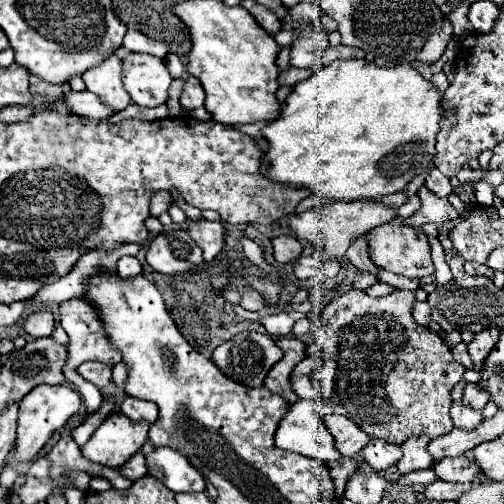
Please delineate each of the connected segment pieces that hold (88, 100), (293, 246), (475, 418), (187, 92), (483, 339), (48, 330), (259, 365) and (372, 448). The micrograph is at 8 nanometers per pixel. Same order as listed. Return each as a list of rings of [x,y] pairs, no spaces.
[[[69,91],[65,93],[65,101],[69,105],[69,109],[77,115],[89,117],[89,119],[97,119],[97,121],[105,121],[111,115],[115,115],[115,111],[111,107],[107,107],[99,97],[95,97],[91,91],[83,91],[83,93],[75,93]]]
[[[291,235],[275,237],[271,243],[273,243],[273,257],[275,257],[275,261],[279,261],[279,263],[291,263],[291,261],[295,261],[295,259],[301,255],[301,251],[303,251],[303,245],[301,245],[295,237],[291,237]]]
[[[453,403],[449,415],[451,415],[455,427],[463,427],[463,429],[475,429],[483,421],[481,411],[473,409],[473,407],[467,407],[463,403]]]
[[[187,77],[185,89],[181,93],[181,107],[193,111],[197,107],[203,107],[203,103],[205,103],[205,91],[201,81],[197,77]]]
[[[495,327],[485,329],[485,331],[481,331],[479,335],[475,335],[475,339],[467,345],[467,347],[469,347],[469,355],[471,355],[471,361],[473,361],[473,369],[475,369],[475,371],[481,371],[481,369],[483,369],[487,355],[491,353],[493,345],[497,343],[499,333],[501,333],[501,331],[495,329]]]
[[[37,311],[37,313],[31,313],[25,323],[23,323],[23,329],[29,337],[37,339],[37,337],[47,337],[53,333],[55,329],[55,319],[49,311]]]
[[[243,331],[213,351],[215,365],[233,381],[259,387],[269,369],[281,359],[281,349],[263,333]]]
[[[371,439],[369,445],[361,453],[367,459],[367,463],[373,469],[379,469],[379,471],[385,471],[387,467],[395,465],[403,457],[401,445],[389,443],[389,441],[383,441],[383,439]]]

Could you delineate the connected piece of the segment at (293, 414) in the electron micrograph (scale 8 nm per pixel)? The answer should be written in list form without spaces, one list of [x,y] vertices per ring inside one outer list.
[[[299,399],[297,403],[293,403],[287,411],[287,415],[283,417],[283,421],[277,427],[275,433],[275,445],[287,451],[295,451],[299,455],[307,455],[313,457],[317,461],[321,461],[323,465],[331,465],[331,463],[339,463],[343,459],[343,455],[337,451],[333,435],[329,433],[329,429],[325,427],[323,419],[317,415],[317,401],[313,399]]]

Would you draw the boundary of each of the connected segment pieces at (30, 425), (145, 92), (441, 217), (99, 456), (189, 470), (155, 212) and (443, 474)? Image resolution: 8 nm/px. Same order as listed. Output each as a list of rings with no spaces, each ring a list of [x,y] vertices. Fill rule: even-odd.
[[[37,385],[19,401],[19,427],[17,427],[17,443],[15,455],[19,461],[31,461],[41,447],[49,441],[49,437],[61,429],[81,407],[81,397],[69,385]]]
[[[127,53],[123,63],[123,85],[133,103],[141,107],[157,107],[169,99],[173,79],[161,59],[143,53]]]
[[[425,185],[419,189],[417,195],[421,199],[421,207],[415,215],[407,217],[403,223],[411,225],[411,227],[421,227],[425,223],[443,223],[443,221],[459,217],[459,213],[455,211],[455,207],[447,199],[437,197]]]
[[[111,413],[81,447],[83,457],[105,467],[125,465],[147,441],[151,423],[129,421],[123,413]]]
[[[153,449],[147,455],[149,475],[157,477],[173,493],[201,493],[205,481],[197,469],[173,449]]]
[[[157,191],[151,199],[151,215],[153,217],[159,217],[161,213],[165,213],[169,209],[169,205],[173,203],[171,195],[167,191]]]
[[[465,455],[443,457],[433,465],[433,469],[441,481],[453,481],[453,483],[471,483],[479,475],[479,467]]]

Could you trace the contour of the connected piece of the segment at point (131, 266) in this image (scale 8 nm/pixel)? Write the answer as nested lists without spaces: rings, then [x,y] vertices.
[[[121,257],[117,263],[117,273],[121,279],[137,277],[141,273],[141,263],[135,257]]]

